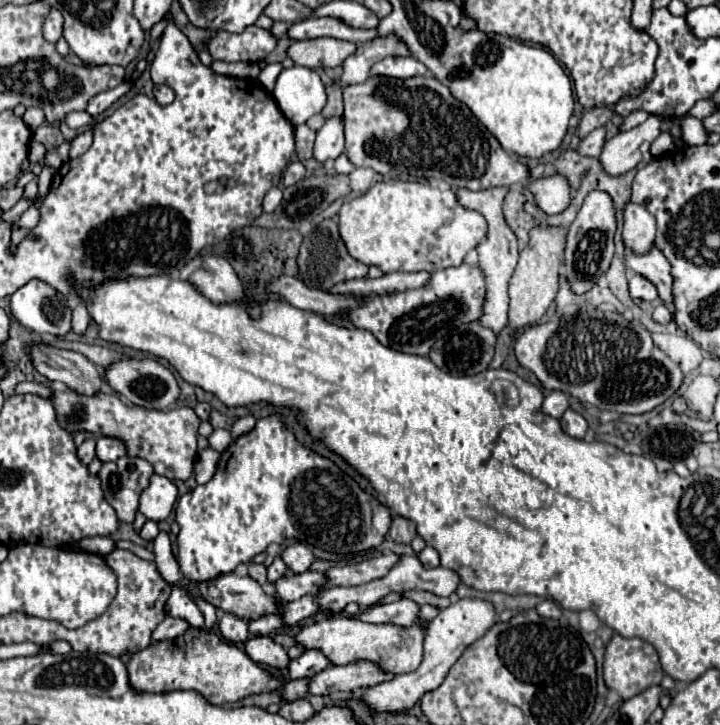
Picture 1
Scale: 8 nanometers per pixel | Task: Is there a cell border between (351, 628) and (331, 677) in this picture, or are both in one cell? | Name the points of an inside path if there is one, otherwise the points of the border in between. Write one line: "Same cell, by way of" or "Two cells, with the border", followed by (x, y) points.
Two cells, with the border (331, 665), (344, 666), (344, 664), (351, 664), (356, 660), (371, 660), (379, 664), (379, 667), (382, 667), (384, 672), (391, 672), (395, 675)

